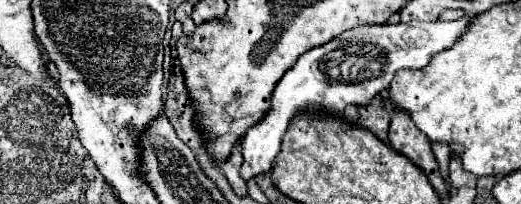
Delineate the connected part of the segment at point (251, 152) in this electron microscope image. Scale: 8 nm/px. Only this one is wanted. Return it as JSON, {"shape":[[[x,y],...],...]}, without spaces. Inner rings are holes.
{"shape":[[[463,16],[461,20],[455,20],[455,22],[443,22],[443,20],[421,22],[419,54],[415,52],[413,44],[403,44],[401,40],[399,44],[393,44],[395,30],[391,30],[391,26],[363,24],[299,56],[295,66],[289,68],[285,76],[279,80],[279,86],[275,86],[273,98],[271,98],[273,104],[267,116],[257,126],[249,128],[247,136],[241,140],[241,156],[243,156],[241,178],[247,182],[255,178],[257,174],[269,172],[271,162],[275,160],[279,152],[281,138],[293,114],[297,114],[299,110],[311,110],[315,114],[327,112],[333,116],[341,116],[347,104],[355,104],[355,106],[369,104],[381,90],[389,88],[397,70],[401,68],[421,70],[425,68],[425,64],[431,60],[433,54],[445,48],[451,48],[457,42],[457,38],[465,32],[469,22],[471,22],[471,16]]]}

